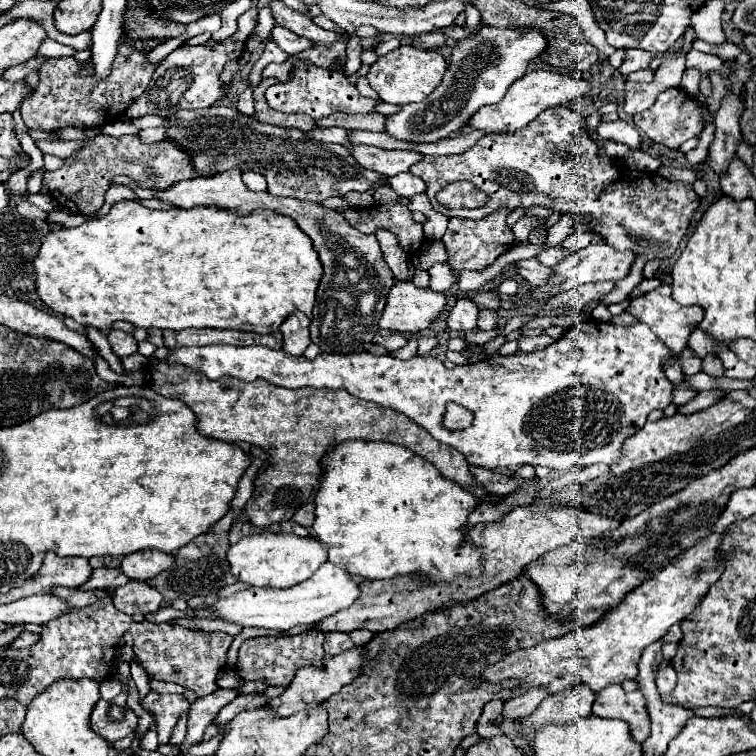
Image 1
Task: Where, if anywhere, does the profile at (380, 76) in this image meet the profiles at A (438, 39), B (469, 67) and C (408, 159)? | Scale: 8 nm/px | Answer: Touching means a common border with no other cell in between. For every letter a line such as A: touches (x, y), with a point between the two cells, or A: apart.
A: touches (422, 49)
B: touches (431, 93)
C: apart

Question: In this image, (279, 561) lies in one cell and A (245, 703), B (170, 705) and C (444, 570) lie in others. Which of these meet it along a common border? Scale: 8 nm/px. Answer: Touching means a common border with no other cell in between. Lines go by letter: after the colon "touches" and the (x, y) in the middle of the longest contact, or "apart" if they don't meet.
A: apart
B: apart
C: touches (324, 543)

